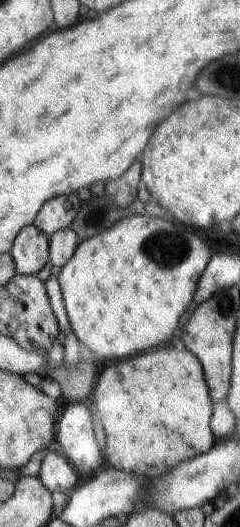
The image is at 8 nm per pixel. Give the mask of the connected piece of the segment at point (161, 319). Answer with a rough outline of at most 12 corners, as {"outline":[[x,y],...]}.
{"outline":[[130,214],[62,268],[83,347],[166,346],[211,248]]}

